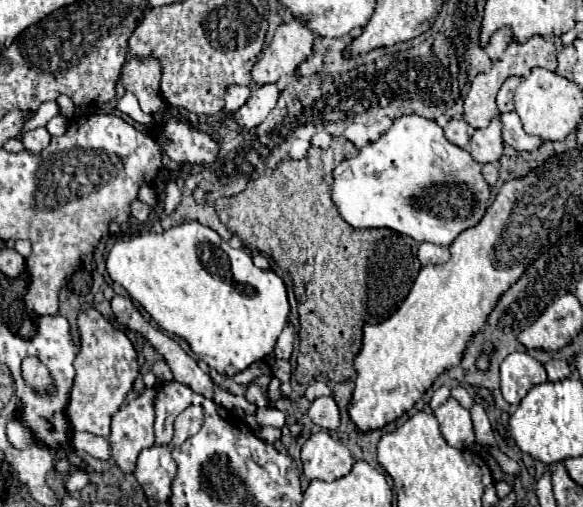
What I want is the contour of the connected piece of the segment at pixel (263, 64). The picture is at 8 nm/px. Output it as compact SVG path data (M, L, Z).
M291 19L277 27L271 45L259 55L251 69L251 81L257 87L277 83L285 75L293 75L297 67L311 55L315 33L299 19Z

